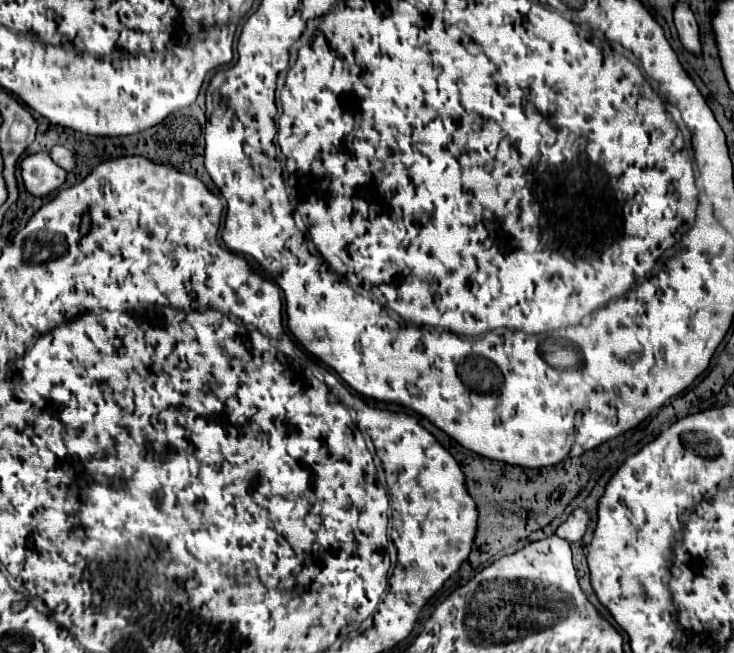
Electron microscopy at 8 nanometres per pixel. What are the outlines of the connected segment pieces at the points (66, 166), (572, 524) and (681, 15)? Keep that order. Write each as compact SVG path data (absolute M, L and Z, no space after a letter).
M53 146L51 148L51 158L53 158L53 162L57 166L61 166L67 172L75 168L75 156L73 156L73 152L67 150L67 148L63 148L63 146Z
M577 508L559 528L557 528L557 536L567 540L567 542L577 542L583 538L585 530L587 530L587 524L589 524L589 516L585 512L585 508Z
M687 4L675 6L675 26L679 32L679 40L685 46L687 52L693 56L701 56L701 42L699 42L699 28L695 22L695 16L691 14Z

